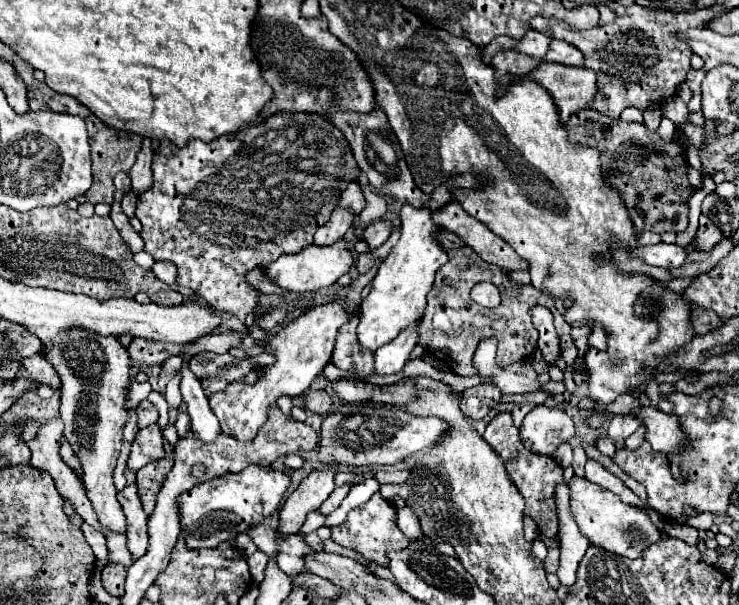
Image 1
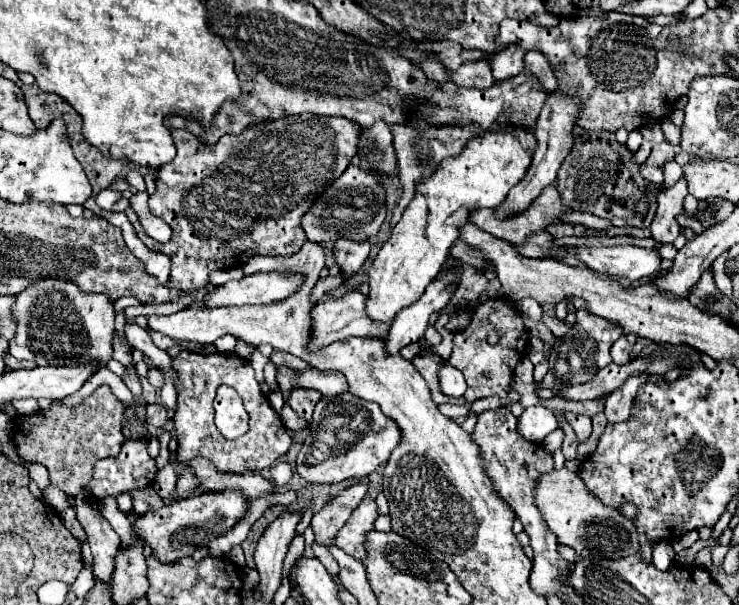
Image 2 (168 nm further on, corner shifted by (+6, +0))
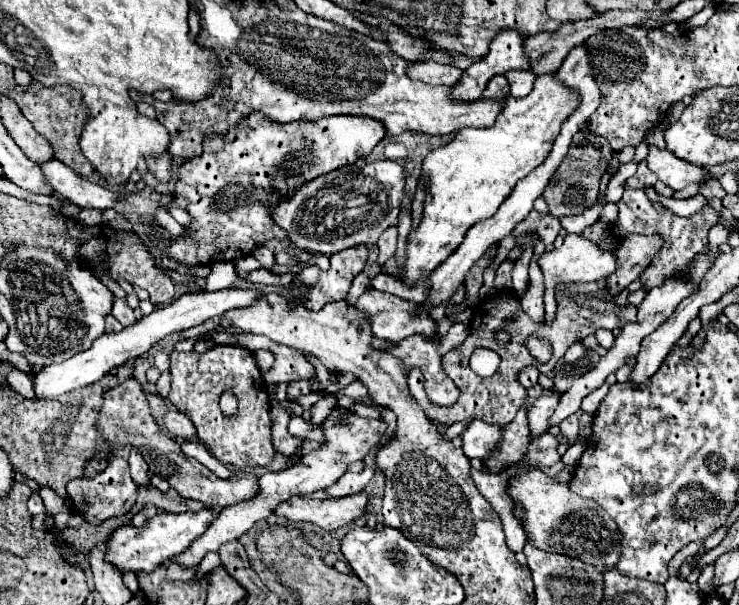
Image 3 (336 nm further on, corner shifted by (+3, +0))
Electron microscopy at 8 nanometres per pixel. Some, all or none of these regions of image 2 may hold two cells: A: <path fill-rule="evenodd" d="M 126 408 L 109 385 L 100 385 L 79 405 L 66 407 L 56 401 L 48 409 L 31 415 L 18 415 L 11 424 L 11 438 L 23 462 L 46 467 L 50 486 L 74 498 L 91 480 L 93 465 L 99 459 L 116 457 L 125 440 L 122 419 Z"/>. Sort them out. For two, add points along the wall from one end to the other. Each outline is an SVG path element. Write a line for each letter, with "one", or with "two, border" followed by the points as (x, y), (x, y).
A: one

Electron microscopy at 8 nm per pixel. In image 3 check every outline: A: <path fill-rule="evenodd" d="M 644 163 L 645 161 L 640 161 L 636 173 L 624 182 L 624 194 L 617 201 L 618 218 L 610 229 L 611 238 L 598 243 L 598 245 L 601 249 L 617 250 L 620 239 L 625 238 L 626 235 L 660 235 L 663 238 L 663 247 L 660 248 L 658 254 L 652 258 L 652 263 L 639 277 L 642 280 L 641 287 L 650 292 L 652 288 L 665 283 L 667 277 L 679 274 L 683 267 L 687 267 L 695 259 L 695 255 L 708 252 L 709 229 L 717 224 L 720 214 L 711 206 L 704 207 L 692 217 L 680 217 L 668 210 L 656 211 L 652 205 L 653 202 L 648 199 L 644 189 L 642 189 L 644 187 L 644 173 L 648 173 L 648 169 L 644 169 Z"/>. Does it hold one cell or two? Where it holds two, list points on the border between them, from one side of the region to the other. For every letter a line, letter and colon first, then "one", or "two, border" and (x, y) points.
A: one

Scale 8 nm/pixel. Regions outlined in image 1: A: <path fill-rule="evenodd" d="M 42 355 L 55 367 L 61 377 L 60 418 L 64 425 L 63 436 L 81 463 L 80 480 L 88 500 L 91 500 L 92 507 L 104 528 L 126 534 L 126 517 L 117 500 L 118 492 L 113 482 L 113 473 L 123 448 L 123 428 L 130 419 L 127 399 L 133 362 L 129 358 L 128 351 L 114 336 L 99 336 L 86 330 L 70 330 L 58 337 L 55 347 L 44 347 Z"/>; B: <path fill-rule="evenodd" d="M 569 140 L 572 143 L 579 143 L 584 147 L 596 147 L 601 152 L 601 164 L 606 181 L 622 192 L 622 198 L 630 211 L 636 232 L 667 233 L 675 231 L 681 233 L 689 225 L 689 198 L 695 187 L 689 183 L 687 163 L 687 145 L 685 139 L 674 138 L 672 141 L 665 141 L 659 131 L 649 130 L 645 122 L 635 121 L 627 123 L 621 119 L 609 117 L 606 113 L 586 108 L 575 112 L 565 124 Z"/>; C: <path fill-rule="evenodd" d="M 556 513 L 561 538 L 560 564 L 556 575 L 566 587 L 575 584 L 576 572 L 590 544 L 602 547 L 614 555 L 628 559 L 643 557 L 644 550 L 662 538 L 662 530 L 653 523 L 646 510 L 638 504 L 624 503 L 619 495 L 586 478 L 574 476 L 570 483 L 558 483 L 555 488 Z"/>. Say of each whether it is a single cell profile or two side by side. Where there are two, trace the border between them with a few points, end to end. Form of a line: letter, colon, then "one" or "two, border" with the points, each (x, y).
A: one
B: one
C: two, border (568, 483), (572, 517), (577, 528), (588, 538), (590, 543)

